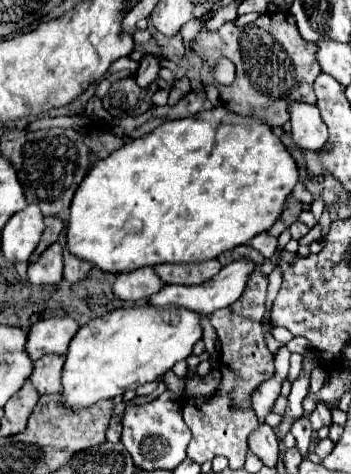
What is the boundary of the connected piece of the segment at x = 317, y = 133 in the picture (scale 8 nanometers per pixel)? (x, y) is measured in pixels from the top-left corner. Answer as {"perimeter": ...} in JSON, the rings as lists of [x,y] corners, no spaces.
{"perimeter":[[[291,104],[291,134],[299,148],[319,150],[327,142],[327,126],[319,116],[319,108],[311,104]]]}

